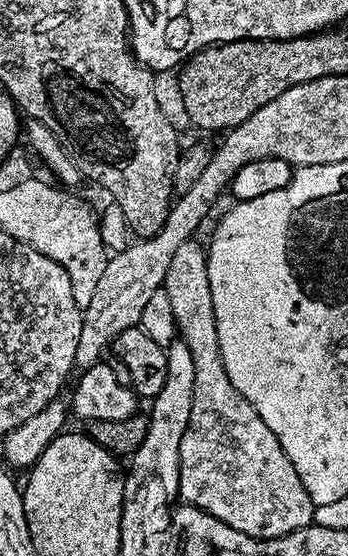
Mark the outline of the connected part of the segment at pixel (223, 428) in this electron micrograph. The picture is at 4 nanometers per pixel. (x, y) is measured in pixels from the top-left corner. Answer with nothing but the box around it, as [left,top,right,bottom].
[164,240,316,538]

